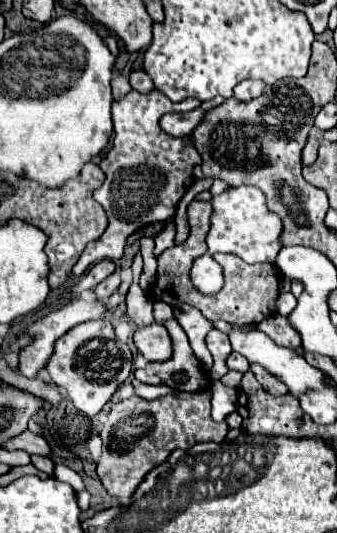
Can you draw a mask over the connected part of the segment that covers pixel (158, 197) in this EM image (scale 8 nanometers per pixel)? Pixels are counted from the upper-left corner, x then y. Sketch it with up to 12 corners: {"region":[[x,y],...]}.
{"region":[[159,90],[113,102],[115,140],[95,200],[109,226],[73,266],[121,258],[195,182],[195,146],[163,134],[189,112]]}

